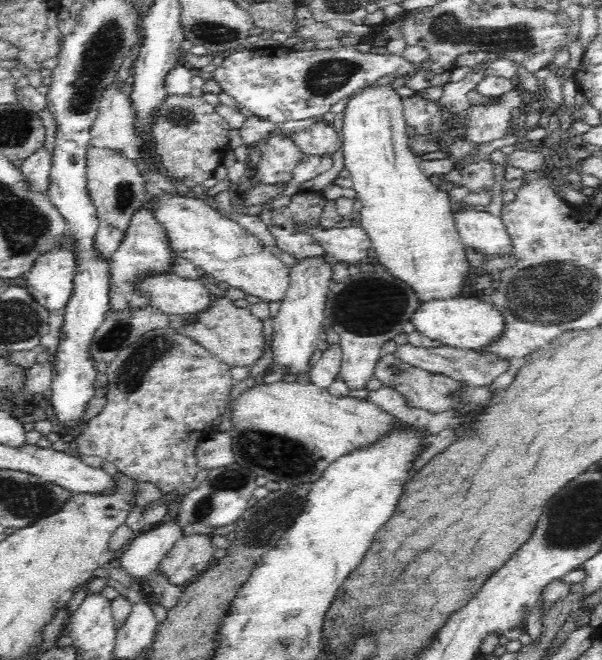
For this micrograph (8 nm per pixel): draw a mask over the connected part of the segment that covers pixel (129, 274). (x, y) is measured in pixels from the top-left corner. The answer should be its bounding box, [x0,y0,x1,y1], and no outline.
[108,199,175,310]

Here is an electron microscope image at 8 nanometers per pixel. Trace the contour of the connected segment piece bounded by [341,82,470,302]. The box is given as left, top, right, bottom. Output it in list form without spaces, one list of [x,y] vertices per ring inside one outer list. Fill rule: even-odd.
[[[386,82],[362,86],[346,100],[341,150],[346,170],[353,179],[353,189],[362,203],[357,219],[370,238],[380,264],[390,274],[408,283],[421,302],[462,297],[463,288],[470,278],[470,265],[466,259],[465,246],[460,242],[455,229],[450,195],[448,191],[438,189],[424,176],[419,167],[419,159],[410,151],[403,98],[404,91],[394,90],[392,84]]]

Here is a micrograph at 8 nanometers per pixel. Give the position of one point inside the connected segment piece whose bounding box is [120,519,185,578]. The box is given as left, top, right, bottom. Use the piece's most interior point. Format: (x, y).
(146, 552)

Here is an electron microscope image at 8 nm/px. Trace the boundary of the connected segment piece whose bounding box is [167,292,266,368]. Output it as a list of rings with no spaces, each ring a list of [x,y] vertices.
[[[226,292],[212,294],[210,301],[212,303],[209,307],[194,311],[190,315],[169,315],[168,326],[178,334],[183,334],[202,345],[230,367],[252,367],[262,356],[266,346],[262,332],[263,320],[254,316],[248,307],[236,306],[234,300],[226,296]]]

